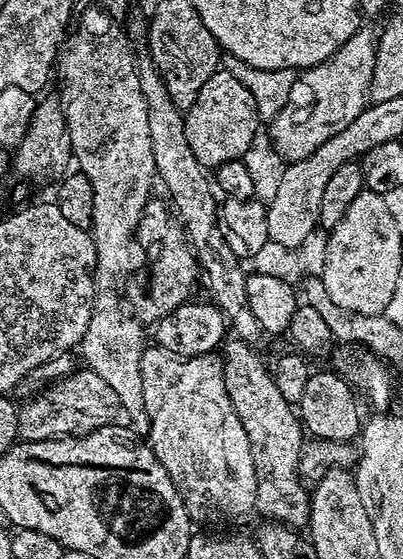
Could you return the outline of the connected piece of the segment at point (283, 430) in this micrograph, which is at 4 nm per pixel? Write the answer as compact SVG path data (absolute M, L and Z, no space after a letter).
M234 337L220 351L224 389L228 389L232 409L236 409L240 425L244 425L244 433L248 433L248 445L252 445L252 465L256 465L258 478L254 505L263 520L302 529L307 526L310 517L310 491L298 471L304 442L302 420L292 404L284 401L280 389L276 389L268 363L254 350L251 344Z

